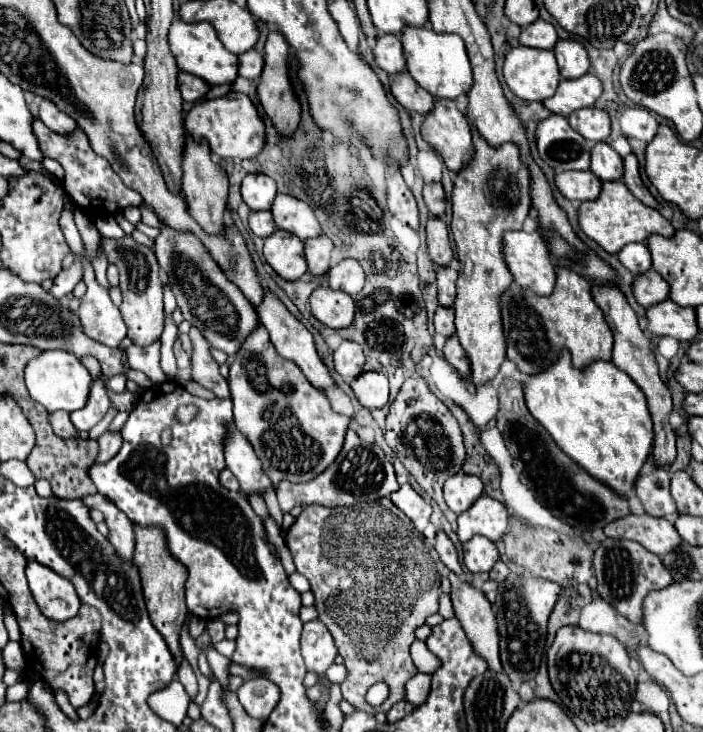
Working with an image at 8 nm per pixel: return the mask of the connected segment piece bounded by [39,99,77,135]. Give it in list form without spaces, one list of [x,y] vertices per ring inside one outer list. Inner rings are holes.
[[[43,99],[39,105],[39,119],[52,131],[58,134],[70,135],[77,123],[67,117],[65,111],[61,111],[55,103],[49,103],[49,99]]]

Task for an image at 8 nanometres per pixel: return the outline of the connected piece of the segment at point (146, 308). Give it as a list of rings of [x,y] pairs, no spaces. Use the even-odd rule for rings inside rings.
[[[101,237],[101,249],[107,257],[107,261],[113,261],[119,269],[119,289],[123,293],[123,303],[121,303],[121,315],[123,321],[127,323],[127,335],[135,341],[135,345],[149,345],[157,341],[163,333],[163,283],[159,277],[159,265],[153,249],[139,245],[133,241],[133,237],[123,237],[123,239],[107,239]]]

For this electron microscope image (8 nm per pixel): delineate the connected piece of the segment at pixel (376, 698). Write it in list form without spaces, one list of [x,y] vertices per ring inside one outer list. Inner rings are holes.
[[[375,683],[367,691],[367,701],[369,701],[369,705],[381,705],[383,703],[383,683]]]

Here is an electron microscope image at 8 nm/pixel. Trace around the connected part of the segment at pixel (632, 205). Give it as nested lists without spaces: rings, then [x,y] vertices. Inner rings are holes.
[[[605,181],[601,195],[595,201],[581,203],[579,225],[589,239],[599,243],[609,253],[619,253],[627,243],[633,243],[633,241],[643,243],[653,233],[663,237],[675,235],[673,225],[657,209],[643,205],[621,181]]]

